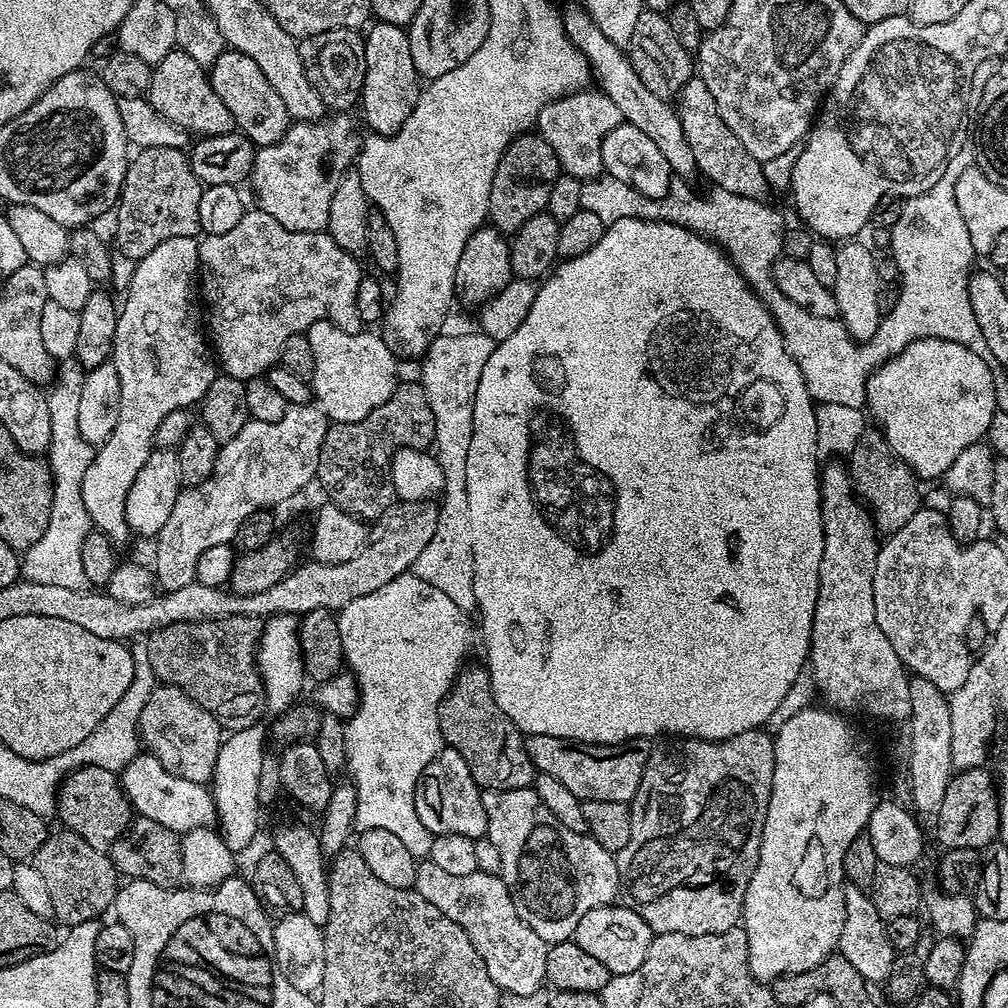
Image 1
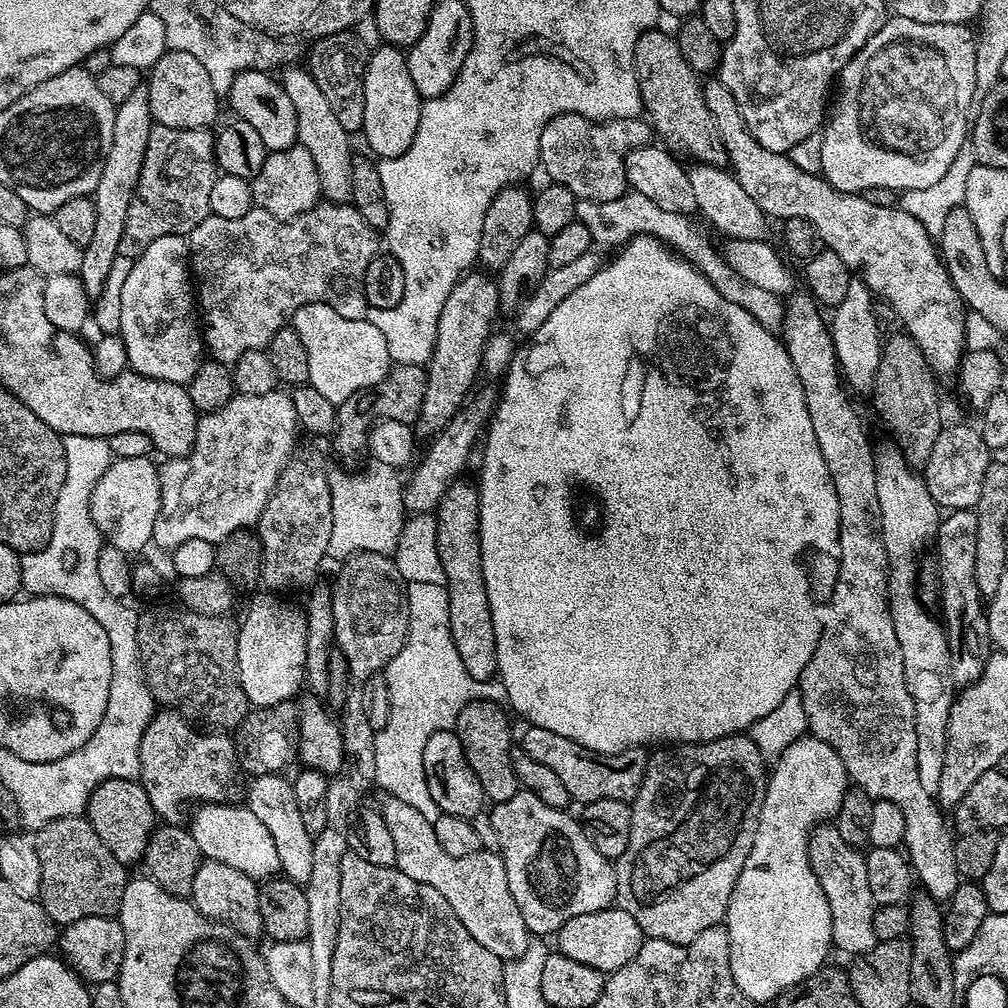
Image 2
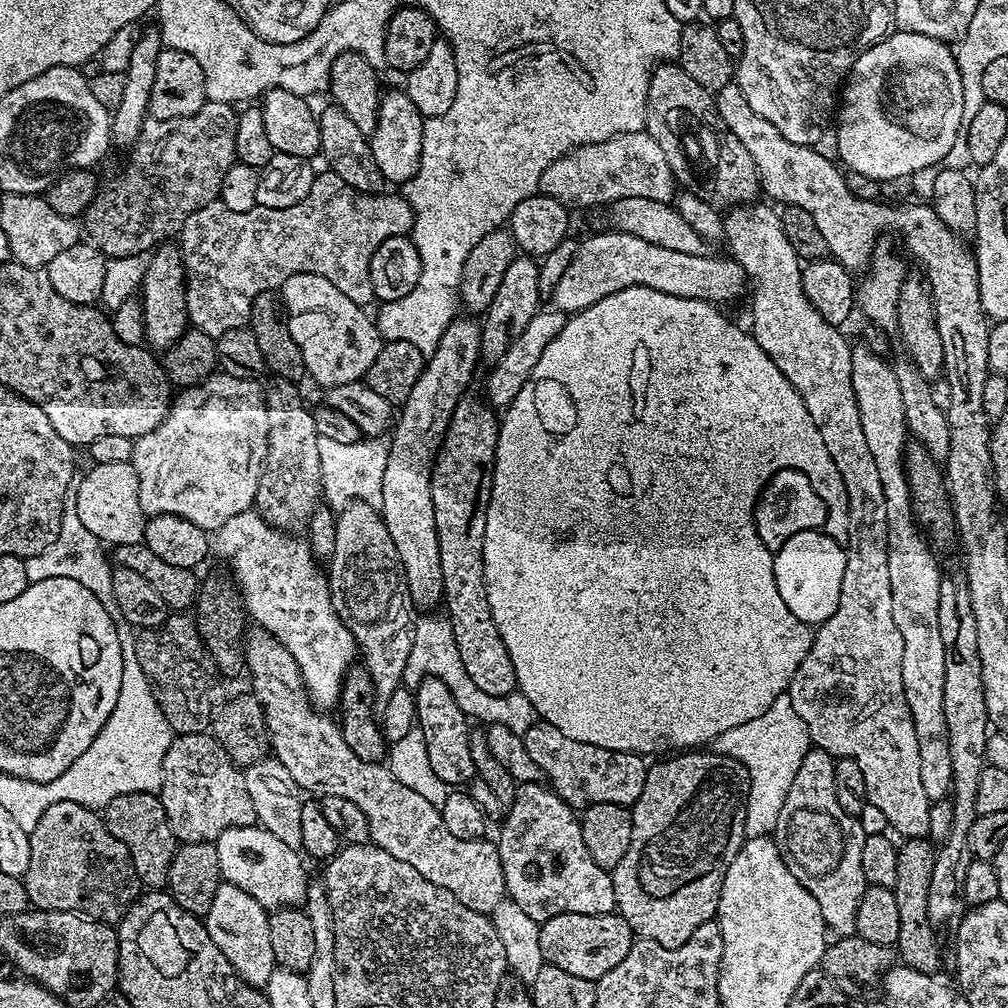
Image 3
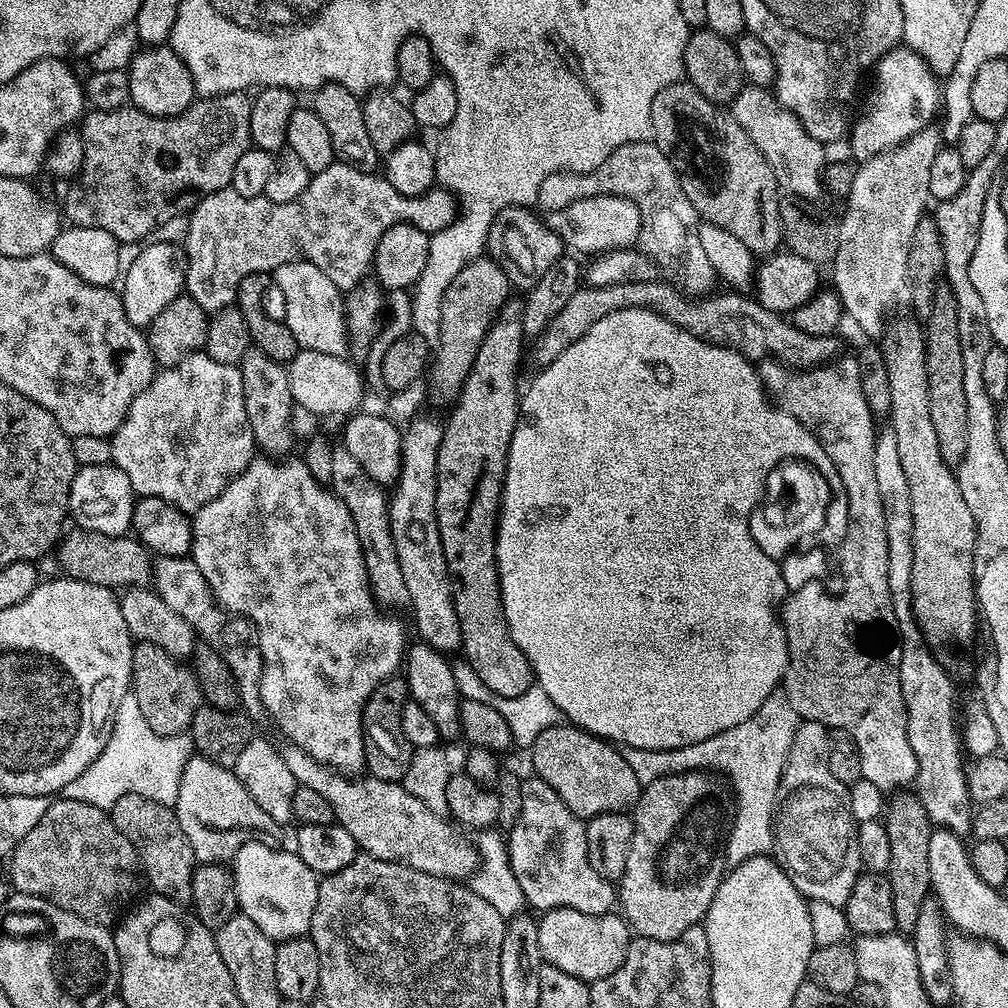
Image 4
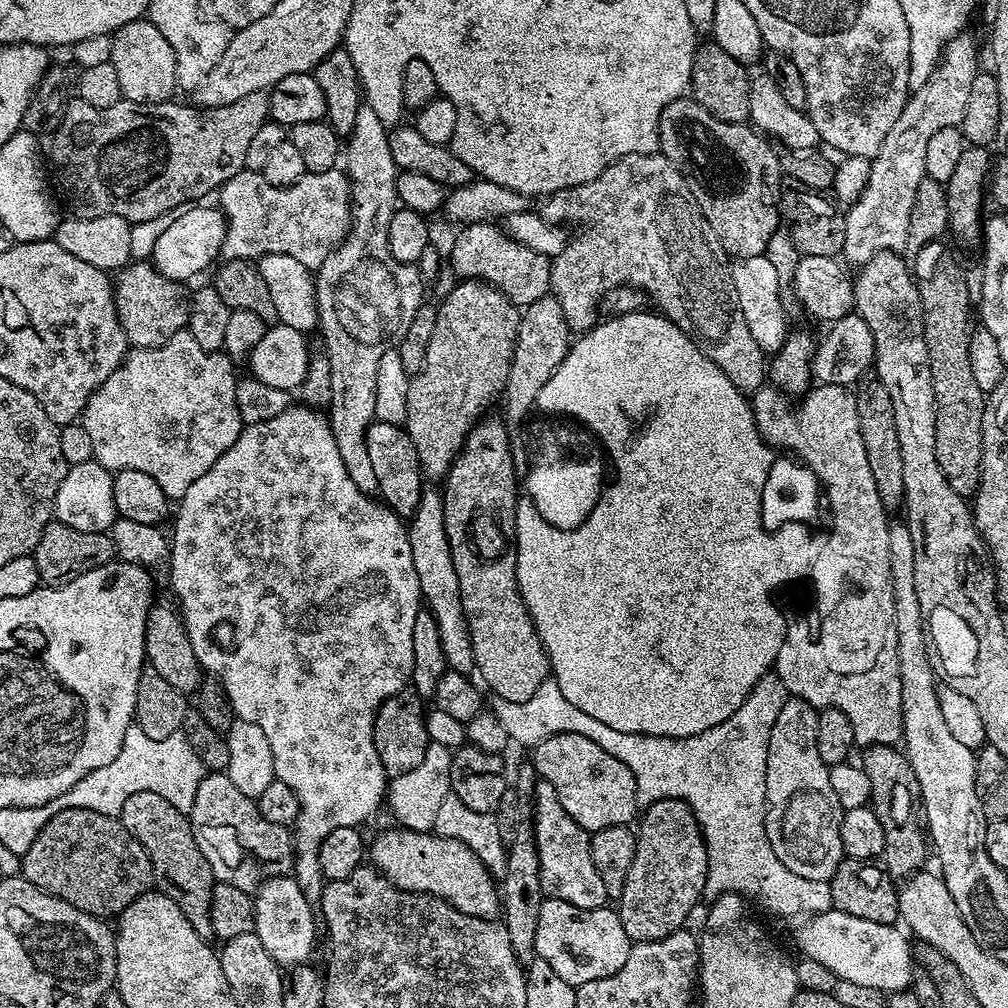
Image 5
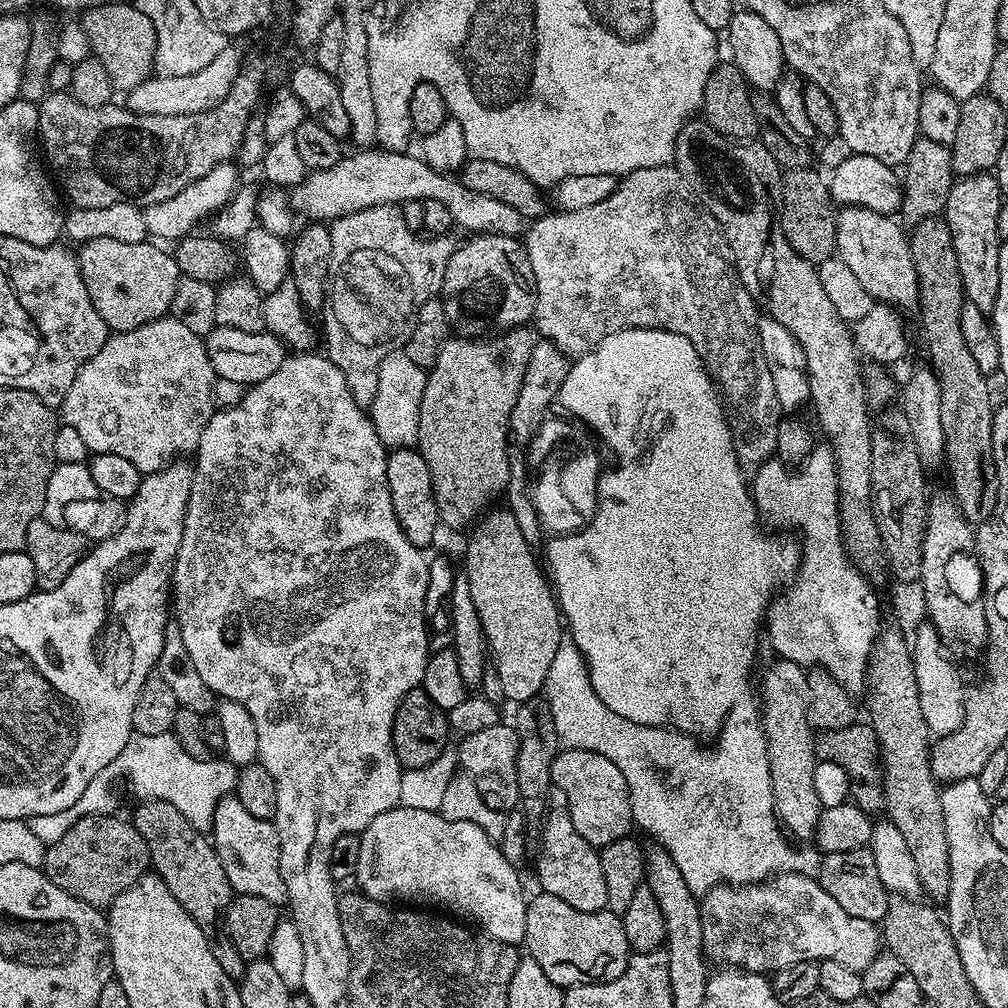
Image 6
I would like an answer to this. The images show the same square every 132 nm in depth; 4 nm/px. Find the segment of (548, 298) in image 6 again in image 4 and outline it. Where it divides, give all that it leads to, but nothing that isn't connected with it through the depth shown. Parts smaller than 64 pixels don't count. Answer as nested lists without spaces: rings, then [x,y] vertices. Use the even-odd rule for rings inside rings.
[[[643,140],[622,146],[614,150],[602,166],[589,172],[555,172],[550,178],[542,178],[536,204],[544,210],[551,210],[591,196],[625,196],[635,202],[642,214],[639,251],[645,252],[681,292],[699,298],[709,295],[717,287],[716,271],[702,246],[700,215],[694,210],[690,198],[686,198],[686,190],[682,190],[671,156],[654,142]]]

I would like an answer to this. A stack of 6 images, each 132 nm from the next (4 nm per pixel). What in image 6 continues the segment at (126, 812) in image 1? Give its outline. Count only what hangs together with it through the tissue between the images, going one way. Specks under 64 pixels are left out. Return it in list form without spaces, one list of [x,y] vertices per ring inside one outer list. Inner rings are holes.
[[[141,799],[140,804],[130,813],[130,819],[138,834],[148,847],[148,859],[155,875],[164,879],[170,894],[178,898],[178,906],[198,922],[202,934],[211,938],[214,958],[218,958],[218,966],[226,970],[233,978],[244,975],[246,961],[238,954],[234,942],[227,935],[215,936],[217,925],[221,923],[225,910],[234,895],[230,886],[230,878],[226,878],[226,870],[222,870],[222,862],[216,853],[211,839],[201,829],[195,828],[186,818],[165,800]]]

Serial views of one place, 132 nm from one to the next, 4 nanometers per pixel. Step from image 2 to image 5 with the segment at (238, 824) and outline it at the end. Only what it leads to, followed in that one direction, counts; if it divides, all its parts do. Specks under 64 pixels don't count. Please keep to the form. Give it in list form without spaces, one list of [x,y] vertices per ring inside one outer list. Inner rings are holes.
[[[295,875],[272,876],[265,880],[254,893],[254,903],[254,931],[258,938],[262,938],[262,946],[266,946],[270,958],[274,958],[274,962],[281,966],[309,963],[313,959],[312,947],[316,944],[318,920],[314,913],[313,901],[306,898],[302,886],[298,886]]]

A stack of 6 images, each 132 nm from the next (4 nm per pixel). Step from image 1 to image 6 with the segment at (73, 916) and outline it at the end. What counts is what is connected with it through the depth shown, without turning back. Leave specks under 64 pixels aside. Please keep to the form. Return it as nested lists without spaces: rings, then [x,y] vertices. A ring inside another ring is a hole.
[[[94,815],[78,818],[62,838],[47,845],[44,850],[42,870],[50,878],[50,882],[54,882],[54,886],[58,886],[58,890],[66,890],[66,894],[101,910],[107,909],[108,905],[114,902],[114,898],[118,898],[118,894],[122,894],[122,890],[134,886],[134,882],[141,880],[150,868],[148,847],[142,834],[138,834],[131,819],[124,817],[123,820],[118,815]]]

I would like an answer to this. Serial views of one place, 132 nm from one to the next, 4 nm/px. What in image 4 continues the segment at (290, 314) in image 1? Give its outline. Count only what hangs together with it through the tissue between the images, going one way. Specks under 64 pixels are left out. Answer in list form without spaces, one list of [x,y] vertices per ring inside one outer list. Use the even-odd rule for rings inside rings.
[[[334,162],[326,170],[315,173],[309,179],[306,190],[302,190],[302,194],[298,194],[298,198],[294,198],[294,202],[274,202],[267,196],[255,196],[254,198],[246,198],[242,194],[238,194],[238,190],[234,190],[231,186],[211,192],[209,196],[199,197],[195,201],[194,207],[191,209],[188,220],[188,244],[186,243],[186,271],[184,274],[184,286],[187,295],[194,298],[194,302],[198,302],[198,306],[202,306],[202,310],[209,314],[215,314],[230,308],[236,304],[236,291],[240,289],[242,278],[246,278],[250,274],[258,274],[259,272],[275,273],[278,266],[286,266],[286,262],[294,262],[295,260],[305,260],[314,266],[323,268],[326,278],[330,278],[330,282],[334,282],[334,286],[340,289],[341,293],[347,294],[352,289],[358,287],[359,284],[365,283],[367,274],[369,275],[372,268],[372,259],[376,253],[378,246],[378,238],[382,238],[382,234],[386,234],[386,230],[390,230],[390,226],[398,226],[399,224],[413,224],[418,226],[418,230],[427,232],[440,232],[446,226],[450,226],[456,221],[458,215],[458,200],[453,196],[447,188],[434,186],[426,194],[421,196],[407,196],[406,194],[398,194],[398,190],[394,190],[394,186],[390,186],[390,182],[384,179],[383,175],[373,174],[371,172],[363,172],[349,164]]]

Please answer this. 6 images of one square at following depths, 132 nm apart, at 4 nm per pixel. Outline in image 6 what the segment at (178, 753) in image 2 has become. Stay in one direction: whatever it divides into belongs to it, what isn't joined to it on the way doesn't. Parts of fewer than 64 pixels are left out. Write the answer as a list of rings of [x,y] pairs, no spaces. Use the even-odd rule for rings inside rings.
[[[235,794],[223,796],[214,810],[210,839],[222,862],[222,870],[226,870],[226,878],[230,878],[233,893],[255,894],[271,904],[287,905],[286,882],[282,882],[280,869],[280,839],[272,820],[254,818]]]

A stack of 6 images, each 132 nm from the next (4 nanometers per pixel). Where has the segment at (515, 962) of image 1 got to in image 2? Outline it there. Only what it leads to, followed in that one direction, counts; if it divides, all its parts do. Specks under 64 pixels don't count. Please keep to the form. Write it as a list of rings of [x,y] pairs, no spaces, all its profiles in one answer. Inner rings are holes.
[[[385,795],[383,799],[384,805],[379,805],[378,810],[394,838],[395,867],[402,874],[414,878],[414,882],[434,886],[434,890],[438,890],[438,894],[442,894],[442,898],[450,902],[462,926],[466,926],[470,935],[477,942],[482,942],[482,946],[486,946],[490,954],[498,954],[498,958],[505,962],[517,960],[528,949],[530,933],[514,902],[514,894],[510,894],[504,859],[495,852],[483,850],[466,858],[454,858],[446,854],[446,850],[442,850],[431,820],[422,818],[418,810],[406,806],[406,802],[398,798]]]

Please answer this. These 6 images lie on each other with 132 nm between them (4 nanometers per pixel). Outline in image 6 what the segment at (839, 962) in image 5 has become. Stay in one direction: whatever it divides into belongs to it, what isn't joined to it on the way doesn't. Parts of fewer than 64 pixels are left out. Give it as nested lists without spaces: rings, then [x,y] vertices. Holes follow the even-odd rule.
[[[782,872],[761,883],[747,886],[717,886],[700,900],[700,917],[702,918],[702,942],[704,943],[705,957],[713,965],[716,963],[716,966],[743,968],[746,972],[771,974],[780,968],[794,966],[794,962],[833,960],[834,962],[846,962],[846,966],[850,966],[850,970],[863,973],[864,969],[870,966],[870,962],[874,962],[874,958],[879,956],[882,951],[882,932],[876,924],[846,914],[846,910],[842,910],[842,906],[838,906],[838,902],[834,902],[834,898],[830,898],[830,894],[826,894],[819,879],[801,876],[799,872]]]

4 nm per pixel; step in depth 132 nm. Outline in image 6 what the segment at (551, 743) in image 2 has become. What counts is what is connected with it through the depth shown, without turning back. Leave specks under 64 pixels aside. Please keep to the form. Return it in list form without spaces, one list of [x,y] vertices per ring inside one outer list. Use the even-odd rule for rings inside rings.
[[[564,748],[556,753],[550,766],[550,778],[553,785],[566,794],[570,822],[574,822],[574,830],[586,838],[591,848],[605,848],[610,842],[618,842],[618,838],[633,831],[630,790],[626,786],[626,778],[622,778],[622,770],[618,770],[610,758],[594,754],[594,750]]]

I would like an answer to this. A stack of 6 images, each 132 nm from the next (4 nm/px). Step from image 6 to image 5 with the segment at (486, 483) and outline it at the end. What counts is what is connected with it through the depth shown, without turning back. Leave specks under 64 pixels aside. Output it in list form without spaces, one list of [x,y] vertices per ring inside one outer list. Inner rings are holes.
[[[461,279],[459,282],[453,283],[445,296],[439,301],[436,308],[436,321],[434,322],[434,334],[430,334],[430,346],[426,346],[426,362],[422,362],[422,370],[415,373],[408,381],[408,393],[406,394],[406,418],[404,419],[403,427],[408,429],[410,434],[410,442],[414,442],[414,446],[418,450],[418,458],[420,459],[420,470],[425,477],[432,482],[443,481],[444,477],[448,475],[450,466],[456,461],[457,454],[460,449],[464,447],[464,440],[468,437],[468,433],[472,428],[479,424],[484,412],[492,403],[501,399],[504,387],[508,381],[510,374],[510,366],[514,358],[514,350],[516,349],[516,335],[520,329],[520,318],[522,315],[521,309],[513,304],[510,298],[506,298],[506,294],[498,291],[493,284],[486,284],[483,280],[465,280]]]

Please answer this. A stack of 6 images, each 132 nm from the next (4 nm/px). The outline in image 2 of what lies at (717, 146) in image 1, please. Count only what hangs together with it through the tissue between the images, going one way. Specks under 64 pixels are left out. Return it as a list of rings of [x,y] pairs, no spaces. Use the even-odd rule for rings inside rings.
[[[719,78],[705,79],[702,87],[704,101],[714,118],[714,126],[718,126],[718,134],[722,138],[728,155],[727,167],[736,181],[742,185],[742,190],[746,190],[746,194],[750,194],[750,198],[758,202],[758,206],[769,218],[777,216],[777,221],[780,222],[790,218],[806,218],[806,222],[814,222],[818,234],[824,239],[824,248],[838,254],[838,258],[842,258],[842,262],[846,262],[848,268],[855,270],[859,279],[863,280],[865,286],[872,291],[873,297],[889,303],[894,308],[899,323],[902,327],[904,326],[903,331],[920,347],[926,362],[932,367],[937,377],[955,377],[960,362],[966,355],[964,343],[966,305],[961,300],[958,290],[954,290],[954,282],[950,282],[950,274],[944,269],[937,241],[922,226],[922,222],[906,214],[899,206],[894,208],[873,206],[870,202],[866,202],[863,194],[839,192],[837,188],[830,186],[830,182],[824,179],[823,175],[799,168],[791,160],[793,158],[791,155],[766,150],[766,146],[762,146],[754,138],[754,134],[750,134],[734,102],[734,94],[726,90],[726,86]]]

